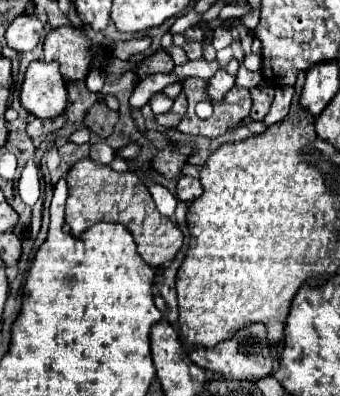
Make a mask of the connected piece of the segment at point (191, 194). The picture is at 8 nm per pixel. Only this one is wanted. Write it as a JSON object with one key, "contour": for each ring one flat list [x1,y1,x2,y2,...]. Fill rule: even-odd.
{"contour":[[182,175,182,177,178,179,178,185,176,185,176,195,178,195,180,201,190,203,190,201,194,201,198,195,202,195,202,185,200,185,200,181,198,181,196,177,186,177,186,175]]}

